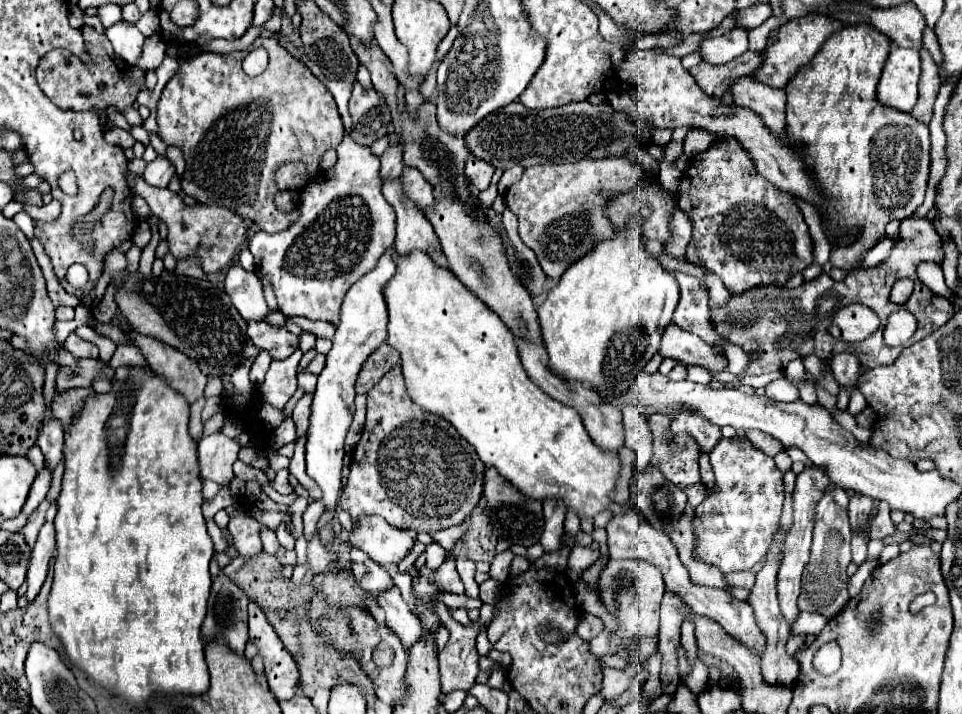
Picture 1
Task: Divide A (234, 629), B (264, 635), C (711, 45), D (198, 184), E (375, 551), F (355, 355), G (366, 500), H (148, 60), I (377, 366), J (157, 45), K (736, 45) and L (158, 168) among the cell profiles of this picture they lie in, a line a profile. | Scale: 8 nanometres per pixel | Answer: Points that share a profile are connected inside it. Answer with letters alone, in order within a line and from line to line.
A
B
C K
D
E
F
G
H J
I
L

